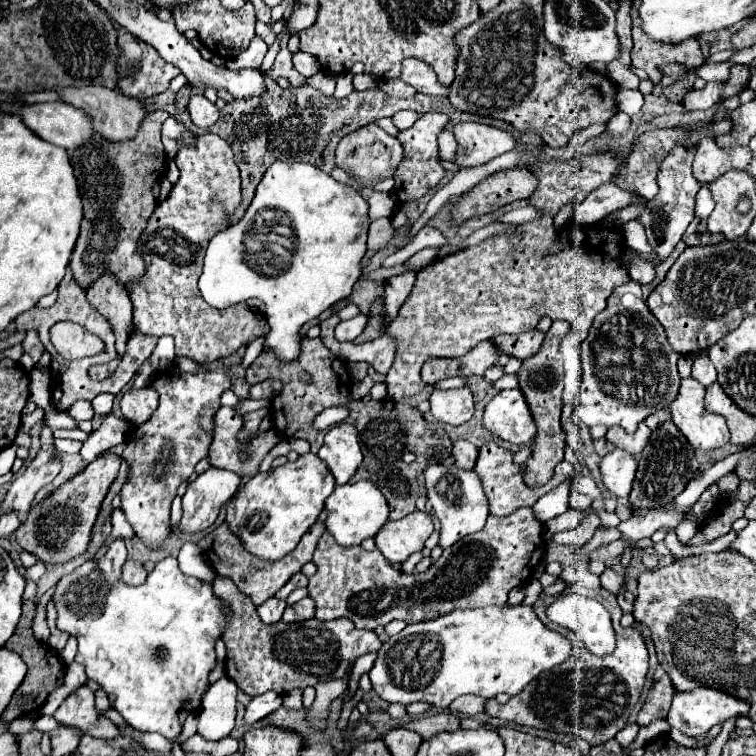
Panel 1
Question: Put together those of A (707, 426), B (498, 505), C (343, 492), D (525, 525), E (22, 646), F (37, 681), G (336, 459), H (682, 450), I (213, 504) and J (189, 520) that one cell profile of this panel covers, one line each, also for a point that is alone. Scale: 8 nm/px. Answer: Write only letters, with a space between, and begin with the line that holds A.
A
B
C
D
E F
G
H
I J

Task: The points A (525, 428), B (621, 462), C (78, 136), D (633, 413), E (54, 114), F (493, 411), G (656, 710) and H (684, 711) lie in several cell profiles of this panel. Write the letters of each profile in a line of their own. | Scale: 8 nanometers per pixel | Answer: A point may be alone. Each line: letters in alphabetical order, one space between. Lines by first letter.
A F
B
C E
D
G
H

